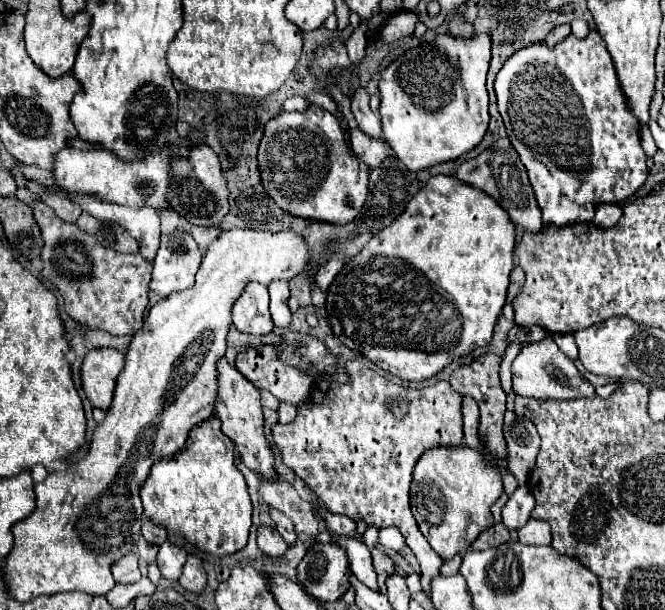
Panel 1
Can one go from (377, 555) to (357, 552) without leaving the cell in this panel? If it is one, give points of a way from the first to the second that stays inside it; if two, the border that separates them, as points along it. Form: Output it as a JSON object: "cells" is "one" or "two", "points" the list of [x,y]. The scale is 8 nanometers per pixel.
{"cells":"two","points":[[371,550],[371,557],[373,560],[375,573],[377,574],[377,583],[379,586],[379,591]]}

